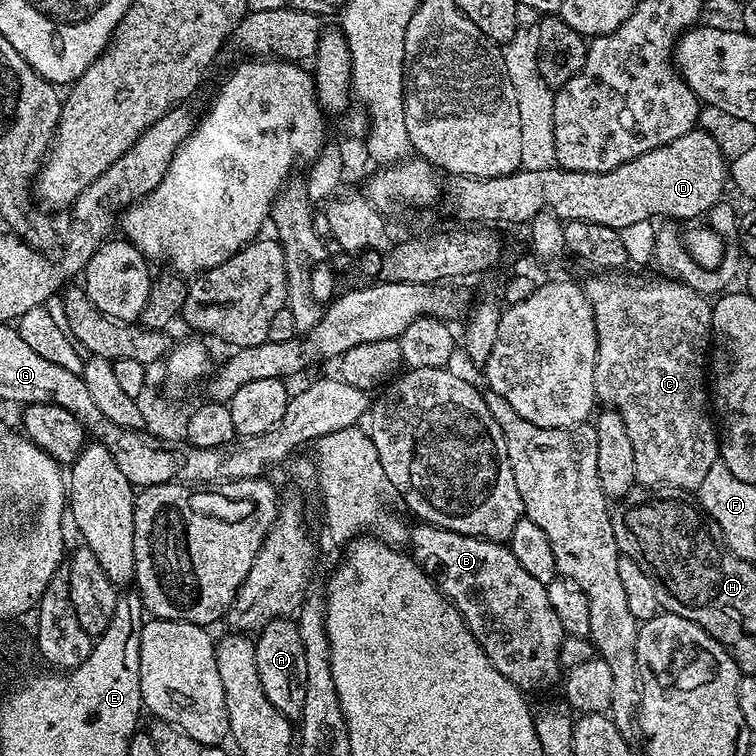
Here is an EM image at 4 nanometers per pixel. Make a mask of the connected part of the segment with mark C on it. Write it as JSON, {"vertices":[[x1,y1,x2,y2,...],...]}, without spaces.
{"vertices":[[596,274,593,280,583,281,582,287,594,314,596,327,596,363,594,364,594,390,596,399,611,411,622,414,626,434,630,434,630,446,634,446,634,463,638,474,637,485,649,490,695,490,700,487,702,478,710,471,710,466,718,463,720,441,718,428,710,411,710,388,706,383,706,357,710,352,712,339,712,304,709,297,695,292,690,286,679,284,672,279,660,279,654,284,635,284,632,280,611,280,611,275]]}

